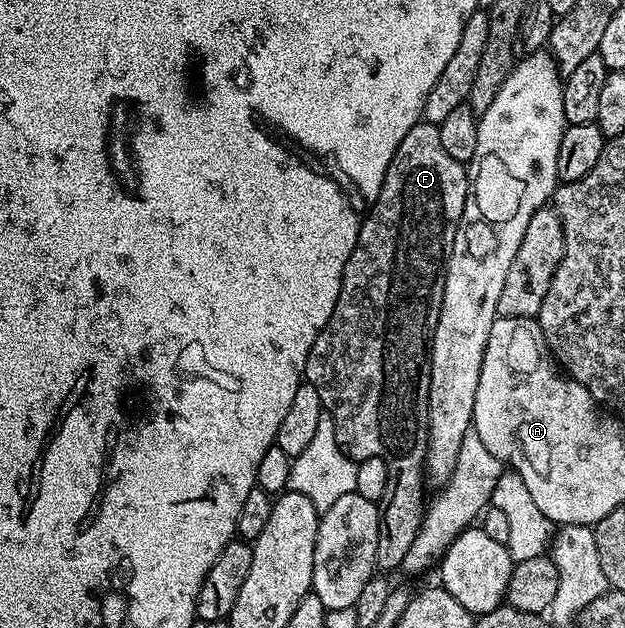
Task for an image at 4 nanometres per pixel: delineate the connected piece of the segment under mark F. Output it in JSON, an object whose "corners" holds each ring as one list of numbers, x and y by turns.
{"corners":[[423,120,417,122,414,128,410,128,410,132,406,132,402,144,398,144,398,152,394,152,394,160,390,160,386,176,375,195,377,198,376,203,372,206,372,211,363,215,356,247,350,260,346,260,338,304,334,304,334,312,330,316,326,328,322,328,318,340,314,340,314,348,310,348,310,356,306,360,304,381,314,384,314,388,318,392,318,400,322,400,327,417,332,419,332,429,336,431,336,442,344,449,344,453,353,460,381,457,388,465,388,491,382,502,382,537,378,540,378,552,376,553,376,569,380,572,388,572,384,570,399,571,401,569,406,552,414,543,414,538,418,536,419,528,425,518,424,486,426,487,426,475,424,461,428,451,428,393,430,392,430,368,432,367,432,337,434,336,434,328,438,324,440,305,444,299,444,267,448,265,448,256,454,244,456,229,460,226,460,217,469,196,469,167,465,163,454,160,454,156,450,156,446,152,446,148,442,148,442,136,437,123]]}

